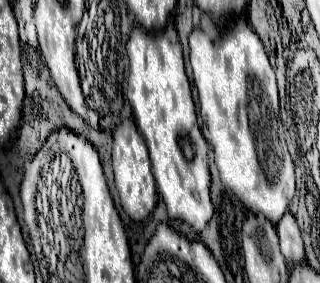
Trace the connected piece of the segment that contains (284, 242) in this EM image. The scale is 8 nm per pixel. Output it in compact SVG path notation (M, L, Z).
M286 212L280 218L280 222L276 224L276 230L278 230L278 236L280 236L280 248L282 248L286 262L294 264L294 262L304 260L304 244L302 244L300 228L298 228L294 214Z

